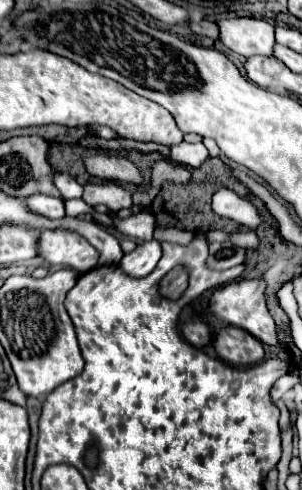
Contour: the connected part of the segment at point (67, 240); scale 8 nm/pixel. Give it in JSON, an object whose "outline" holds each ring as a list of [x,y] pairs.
{"outline":[[[67,229],[41,231],[39,257],[43,257],[51,265],[71,267],[79,273],[97,267],[99,261],[97,249],[93,249],[83,235]]]}

